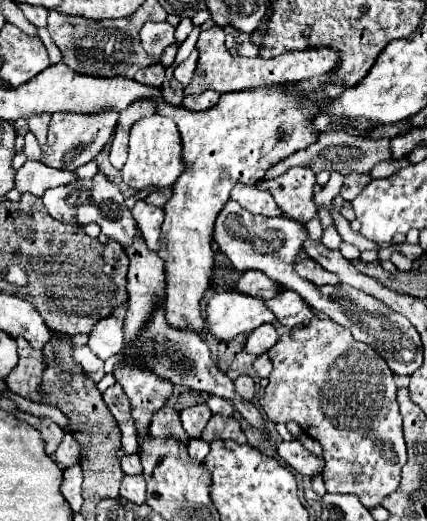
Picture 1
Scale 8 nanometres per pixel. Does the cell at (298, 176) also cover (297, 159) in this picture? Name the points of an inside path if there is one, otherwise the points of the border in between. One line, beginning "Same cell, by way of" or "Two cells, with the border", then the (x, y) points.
Two cells, with the border (262, 180), (276, 179), (289, 171), (289, 169), (298, 166), (309, 168), (316, 174)

